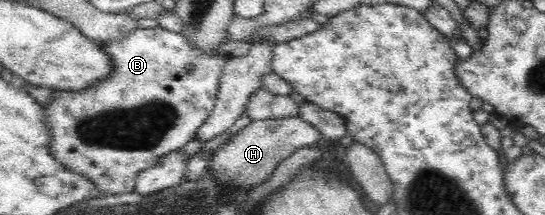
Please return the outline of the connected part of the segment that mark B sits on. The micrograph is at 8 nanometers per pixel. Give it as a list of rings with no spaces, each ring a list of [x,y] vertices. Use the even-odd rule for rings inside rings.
[[[161,26],[154,28],[137,28],[129,35],[121,36],[119,39],[111,41],[97,41],[100,44],[101,51],[104,51],[112,61],[112,70],[110,74],[95,82],[92,86],[79,91],[61,91],[54,90],[55,99],[51,103],[44,105],[45,125],[51,131],[51,145],[49,151],[51,155],[61,163],[62,167],[66,167],[73,173],[88,177],[93,183],[94,188],[100,191],[103,196],[108,195],[123,195],[125,193],[135,192],[135,178],[140,171],[147,170],[149,167],[155,167],[161,157],[165,157],[168,153],[177,151],[181,147],[185,147],[189,141],[194,139],[197,129],[207,119],[210,111],[217,103],[217,92],[219,80],[222,76],[222,69],[227,61],[225,56],[221,56],[221,51],[200,51],[186,40],[180,33],[167,31]]]

